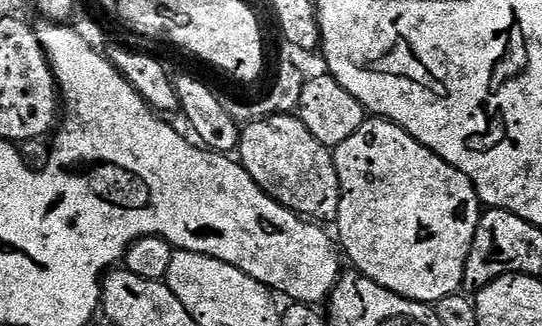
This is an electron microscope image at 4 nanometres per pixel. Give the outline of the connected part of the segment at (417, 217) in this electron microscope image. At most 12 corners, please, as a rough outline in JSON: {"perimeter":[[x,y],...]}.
{"perimeter":[[404,127],[333,146],[336,241],[410,301],[462,289],[484,206]]}

